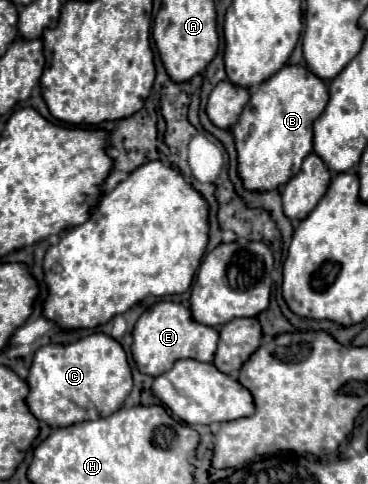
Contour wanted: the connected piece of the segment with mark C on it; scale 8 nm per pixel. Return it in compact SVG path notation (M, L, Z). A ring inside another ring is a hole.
M97 332L67 346L49 344L39 348L29 368L27 384L29 396L25 404L31 414L51 428L63 428L117 412L131 392L133 378L121 344Z

